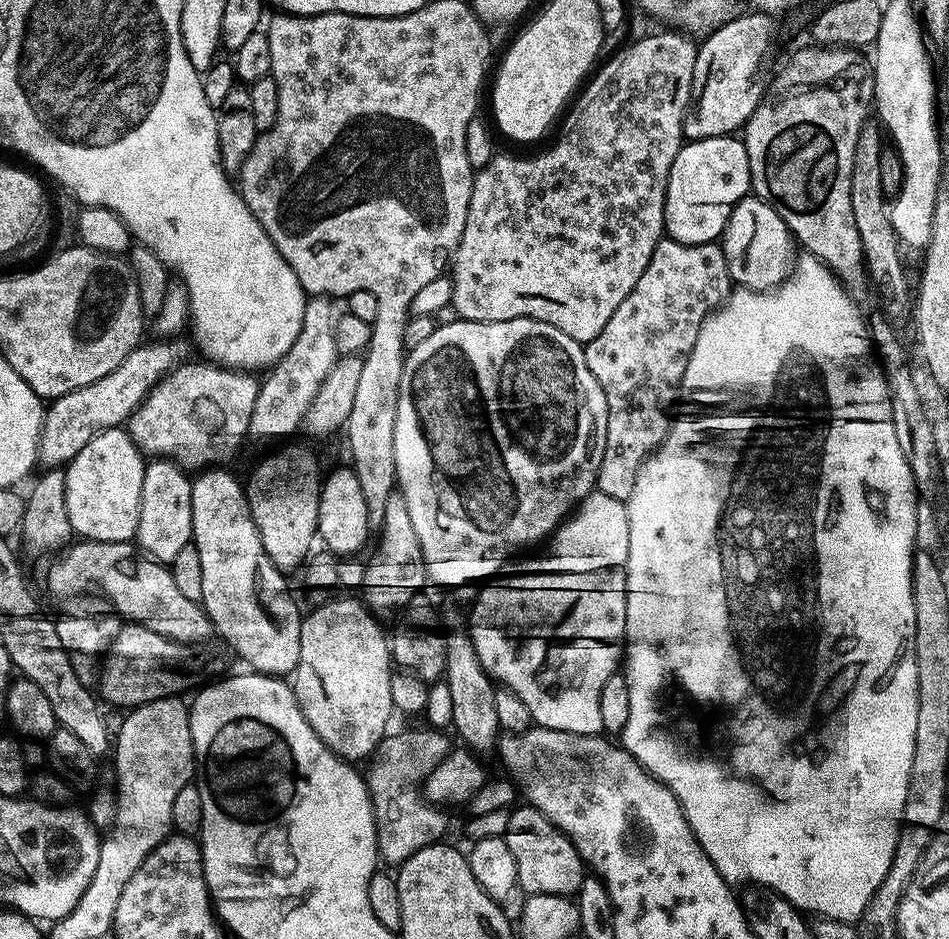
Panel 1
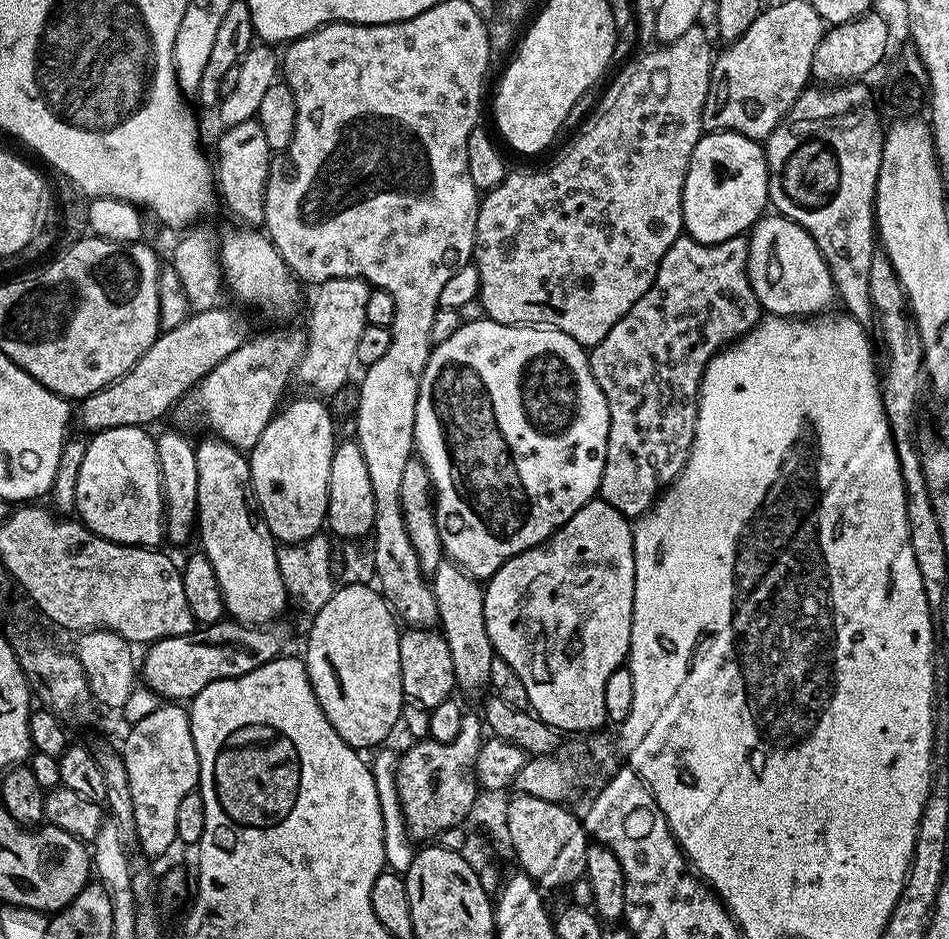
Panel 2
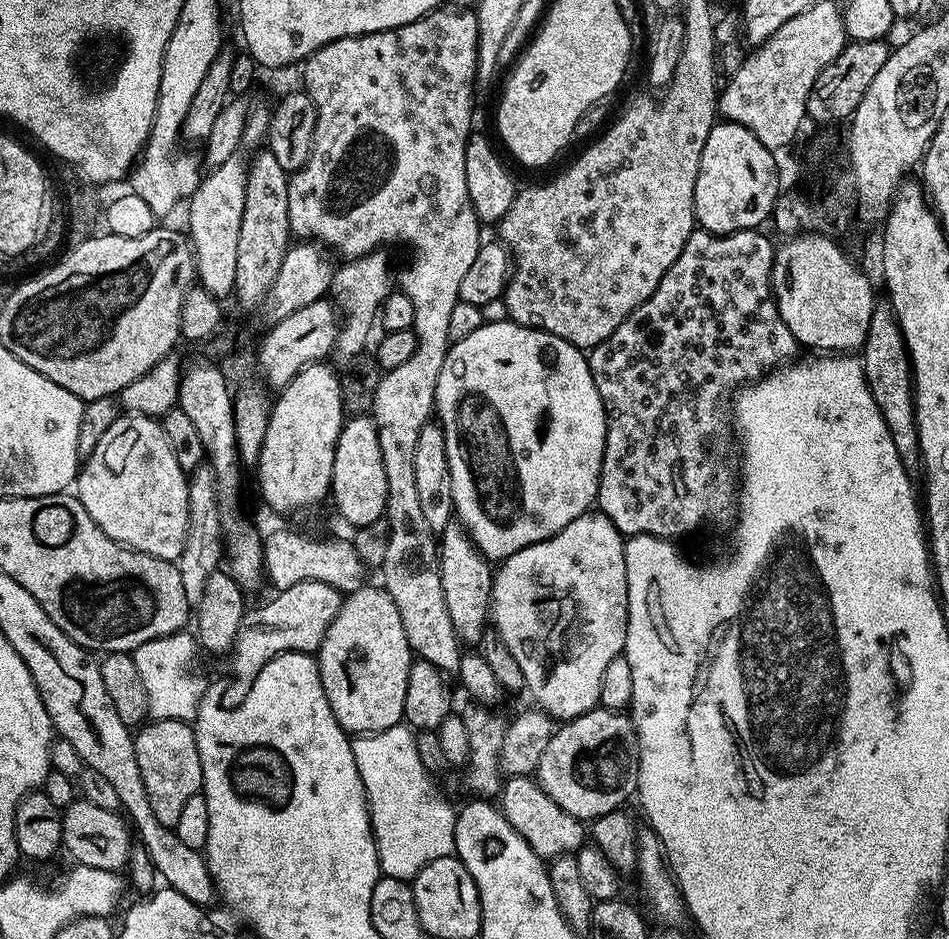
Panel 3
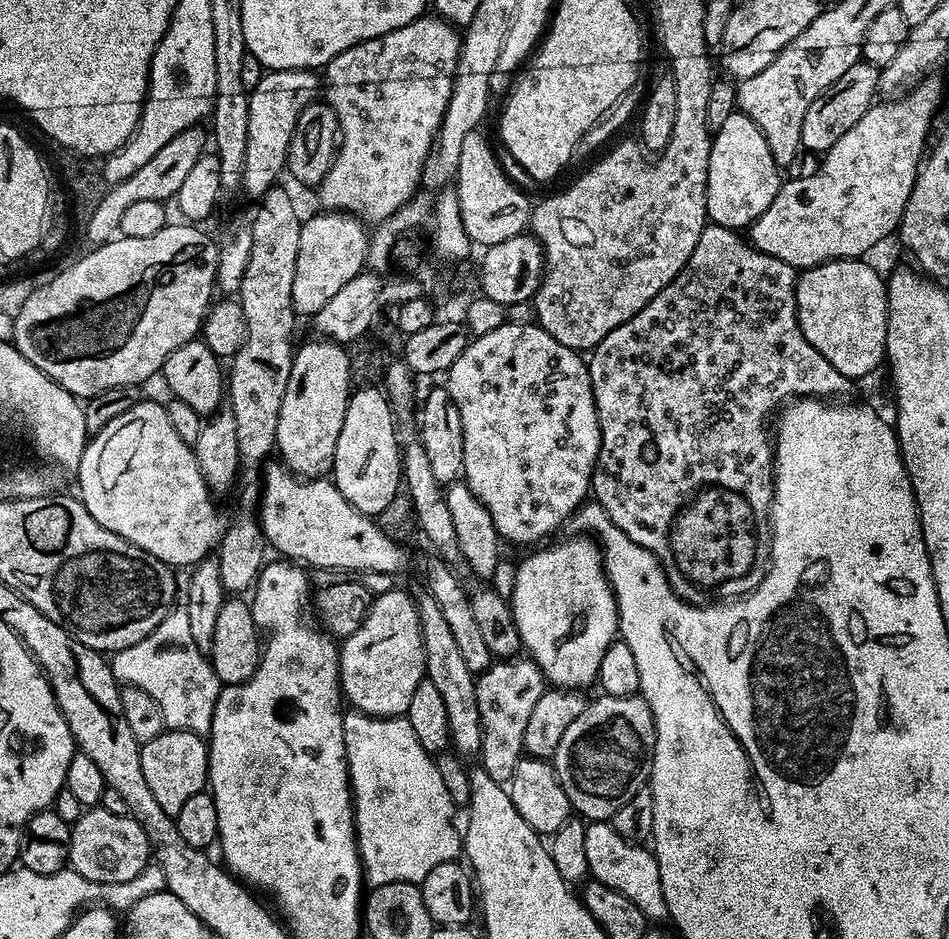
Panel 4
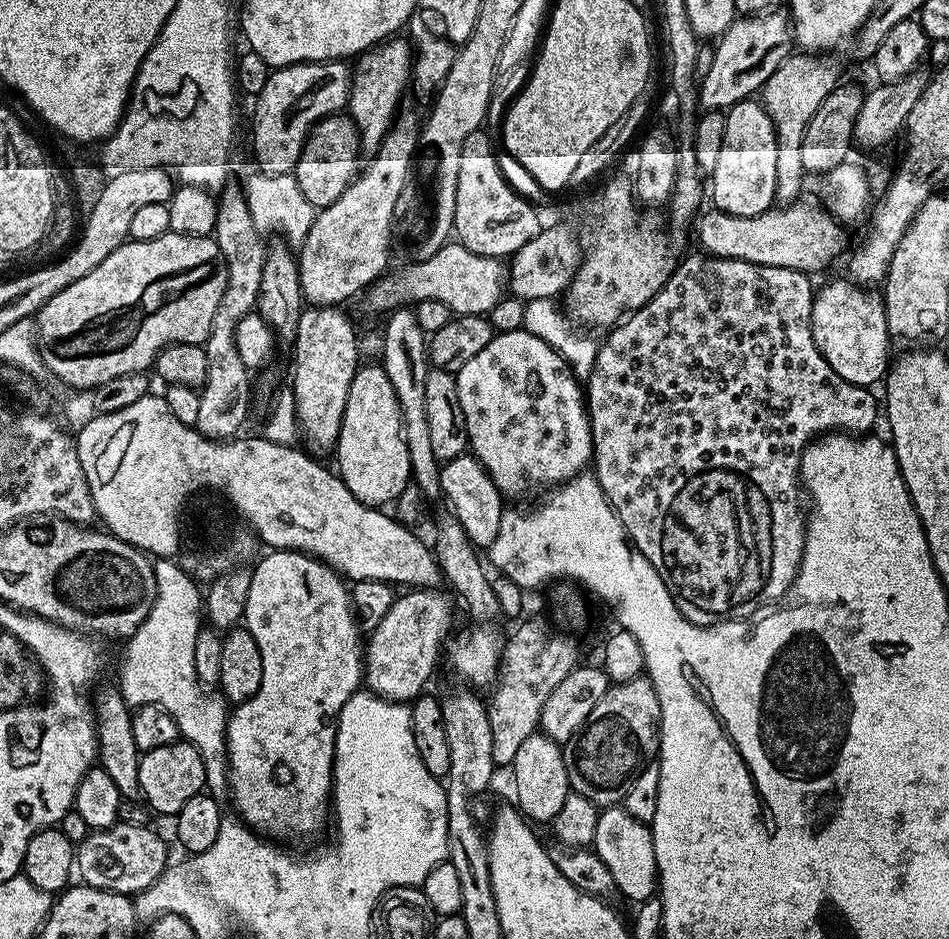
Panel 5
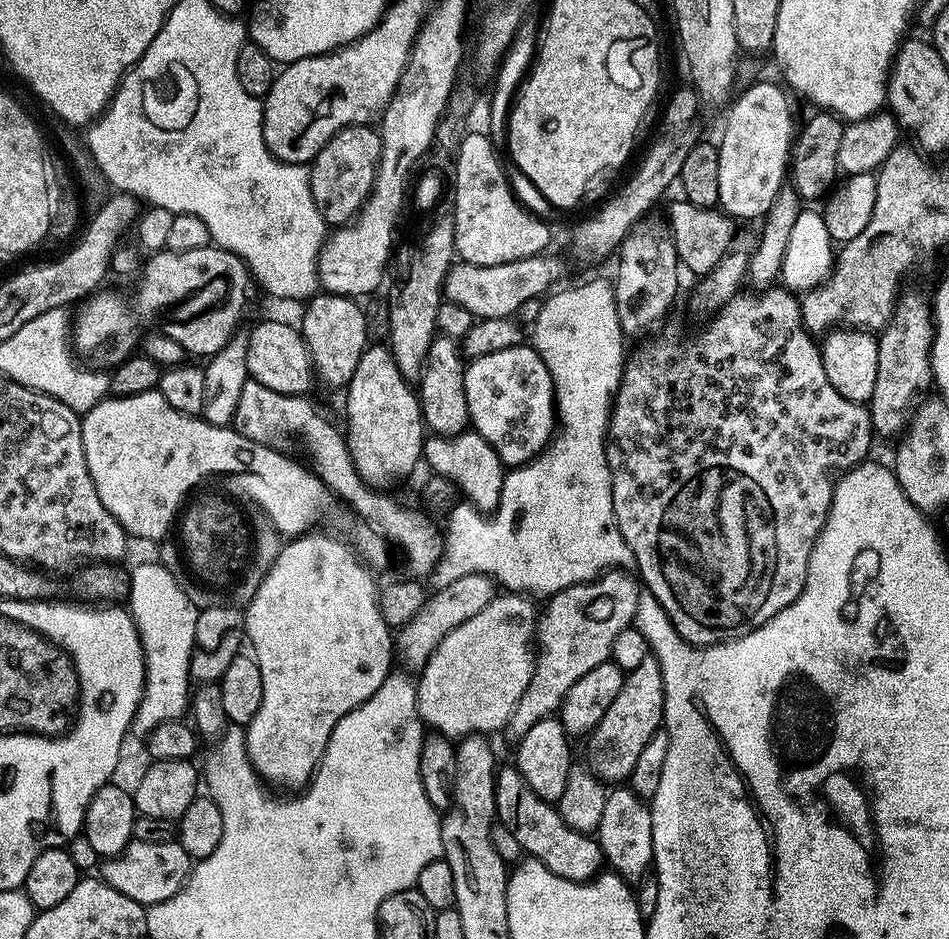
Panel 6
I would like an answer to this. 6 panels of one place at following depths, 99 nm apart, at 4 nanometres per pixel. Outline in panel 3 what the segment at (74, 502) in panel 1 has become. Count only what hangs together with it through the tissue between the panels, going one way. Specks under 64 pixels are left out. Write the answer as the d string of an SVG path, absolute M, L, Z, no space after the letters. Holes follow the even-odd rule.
M122 414L114 426L102 434L98 446L94 446L94 454L83 461L75 479L74 492L86 514L94 518L96 525L109 538L142 554L175 562L180 559L188 537L188 481L189 477L174 458L163 423L151 416Z

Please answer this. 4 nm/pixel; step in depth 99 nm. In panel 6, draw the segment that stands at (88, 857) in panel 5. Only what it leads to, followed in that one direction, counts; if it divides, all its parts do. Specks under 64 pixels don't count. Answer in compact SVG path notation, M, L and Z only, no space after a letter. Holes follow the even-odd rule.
M133 839L117 856L109 856L98 872L99 879L105 880L114 890L126 894L126 898L134 898L134 902L142 905L166 902L166 898L174 898L178 890L184 888L188 875L192 872L194 861L186 854L186 850L175 839L164 842L144 842Z

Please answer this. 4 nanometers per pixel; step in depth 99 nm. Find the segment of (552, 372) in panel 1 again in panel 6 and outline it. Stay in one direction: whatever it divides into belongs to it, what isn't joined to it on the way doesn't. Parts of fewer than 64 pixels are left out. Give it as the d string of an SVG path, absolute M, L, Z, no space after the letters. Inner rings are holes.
M521 342L518 346L497 350L494 354L475 357L464 369L464 385L471 431L486 438L486 442L494 446L498 458L505 466L526 464L547 448L558 428L556 395L550 370L535 348Z

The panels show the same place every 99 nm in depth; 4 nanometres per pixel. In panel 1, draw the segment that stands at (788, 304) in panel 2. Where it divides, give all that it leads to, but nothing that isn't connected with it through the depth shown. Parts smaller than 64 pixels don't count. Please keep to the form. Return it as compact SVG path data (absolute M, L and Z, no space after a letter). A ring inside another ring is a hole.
M749 194L732 208L722 237L728 272L741 289L771 292L792 276L798 261L798 241L786 221L765 200Z

